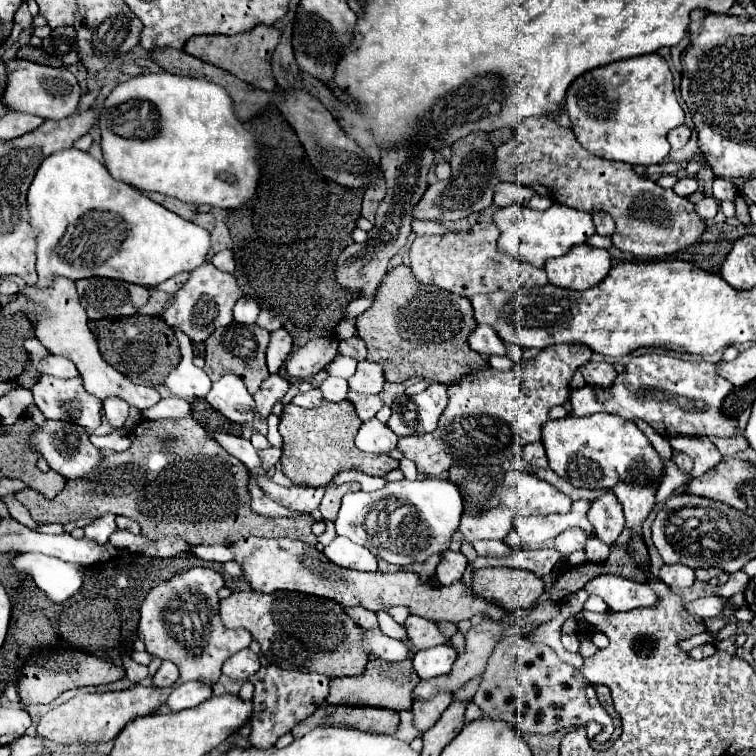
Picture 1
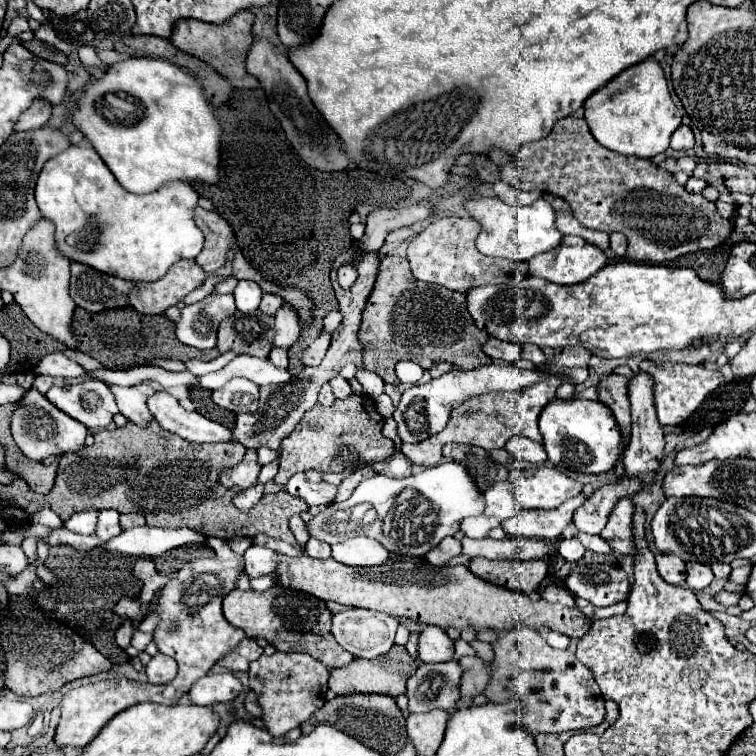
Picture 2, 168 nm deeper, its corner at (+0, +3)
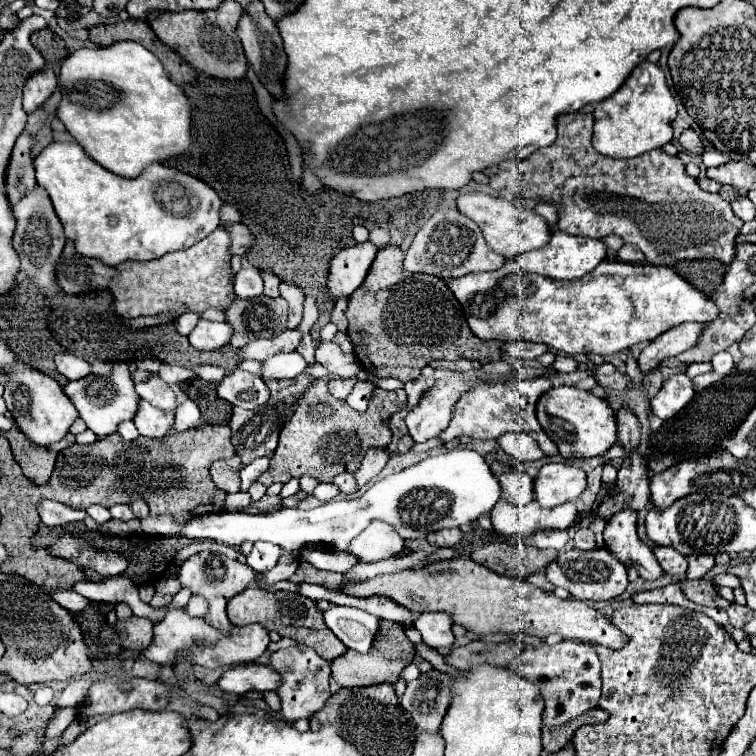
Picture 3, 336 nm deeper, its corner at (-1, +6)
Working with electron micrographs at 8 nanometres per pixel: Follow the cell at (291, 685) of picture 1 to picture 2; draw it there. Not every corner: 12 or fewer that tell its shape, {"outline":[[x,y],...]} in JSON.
{"outline":[[303,653],[249,665],[261,721],[279,739],[325,703],[329,669]]}

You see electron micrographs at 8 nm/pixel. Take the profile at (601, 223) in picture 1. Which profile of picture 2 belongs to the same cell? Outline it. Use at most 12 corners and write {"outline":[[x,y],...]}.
{"outline":[[609,233],[609,247],[623,257],[627,239],[621,233]]}

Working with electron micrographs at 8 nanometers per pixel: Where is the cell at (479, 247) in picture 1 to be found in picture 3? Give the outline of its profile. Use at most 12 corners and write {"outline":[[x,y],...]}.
{"outline":[[458,210],[434,212],[404,270],[438,278],[498,270],[480,228]]}

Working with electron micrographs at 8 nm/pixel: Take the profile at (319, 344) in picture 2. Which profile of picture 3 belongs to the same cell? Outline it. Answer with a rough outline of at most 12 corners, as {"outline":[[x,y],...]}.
{"outline":[[320,342],[316,362],[342,378],[362,370],[354,354],[334,342]]}

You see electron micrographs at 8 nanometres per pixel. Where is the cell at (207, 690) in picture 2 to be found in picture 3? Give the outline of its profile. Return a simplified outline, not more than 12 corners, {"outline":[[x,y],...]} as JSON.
{"outline":[[248,662],[226,670],[220,690],[274,692],[280,674],[268,664]]}

